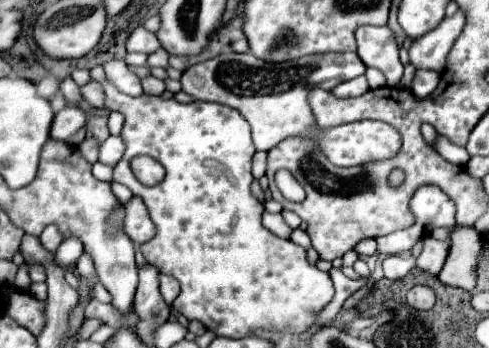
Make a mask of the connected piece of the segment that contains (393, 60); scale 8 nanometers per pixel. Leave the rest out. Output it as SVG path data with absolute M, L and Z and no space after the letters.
M361 25L355 31L357 39L357 55L367 67L379 69L385 77L389 87L395 87L403 77L403 65L399 61L399 47L389 27L373 27Z

